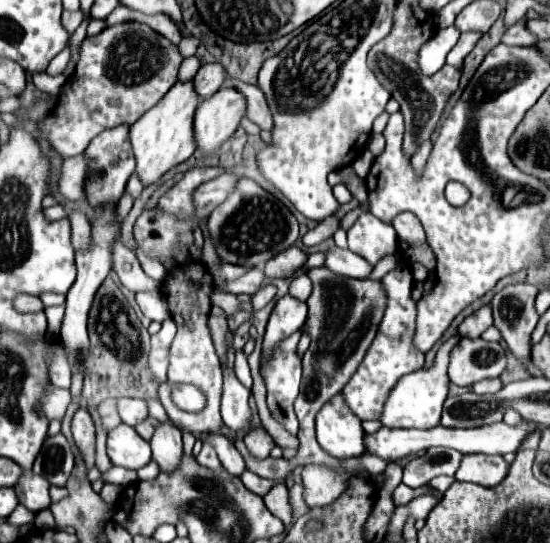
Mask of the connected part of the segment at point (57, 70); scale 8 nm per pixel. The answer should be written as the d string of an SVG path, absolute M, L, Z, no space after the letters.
M71 40L67 42L66 47L50 62L46 72L52 76L56 76L62 73L64 67L68 64L70 60L70 44Z

